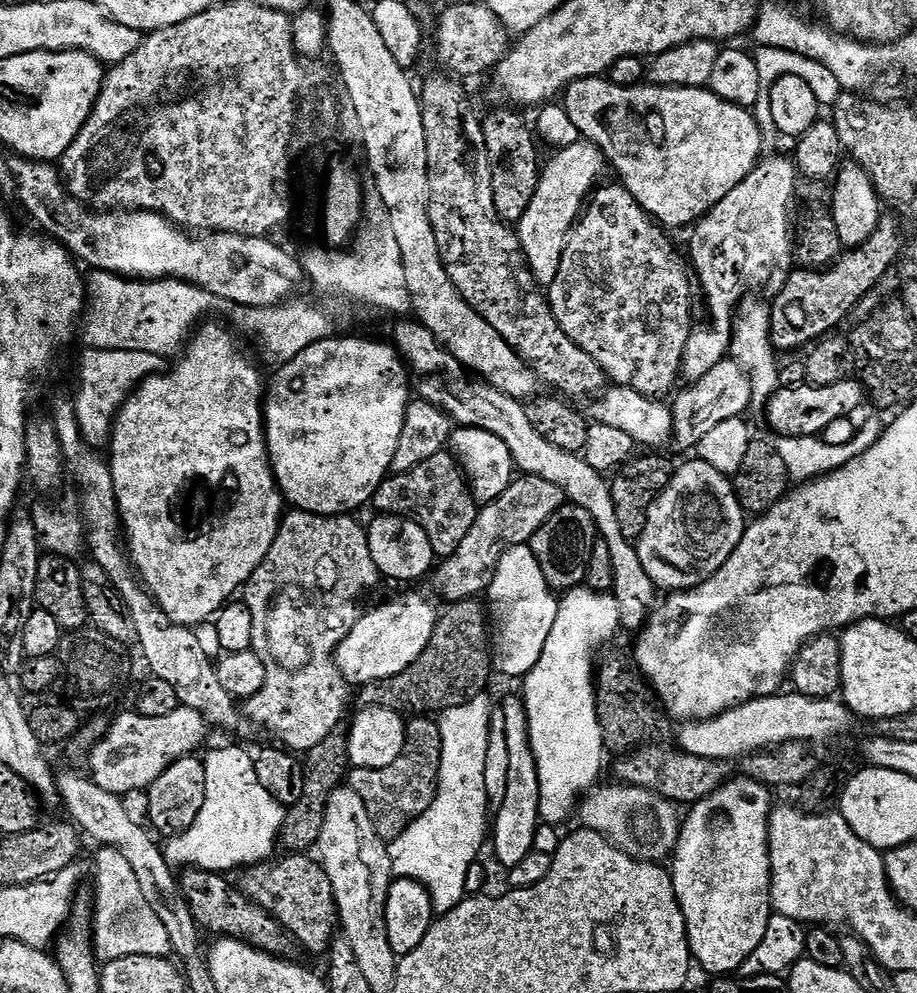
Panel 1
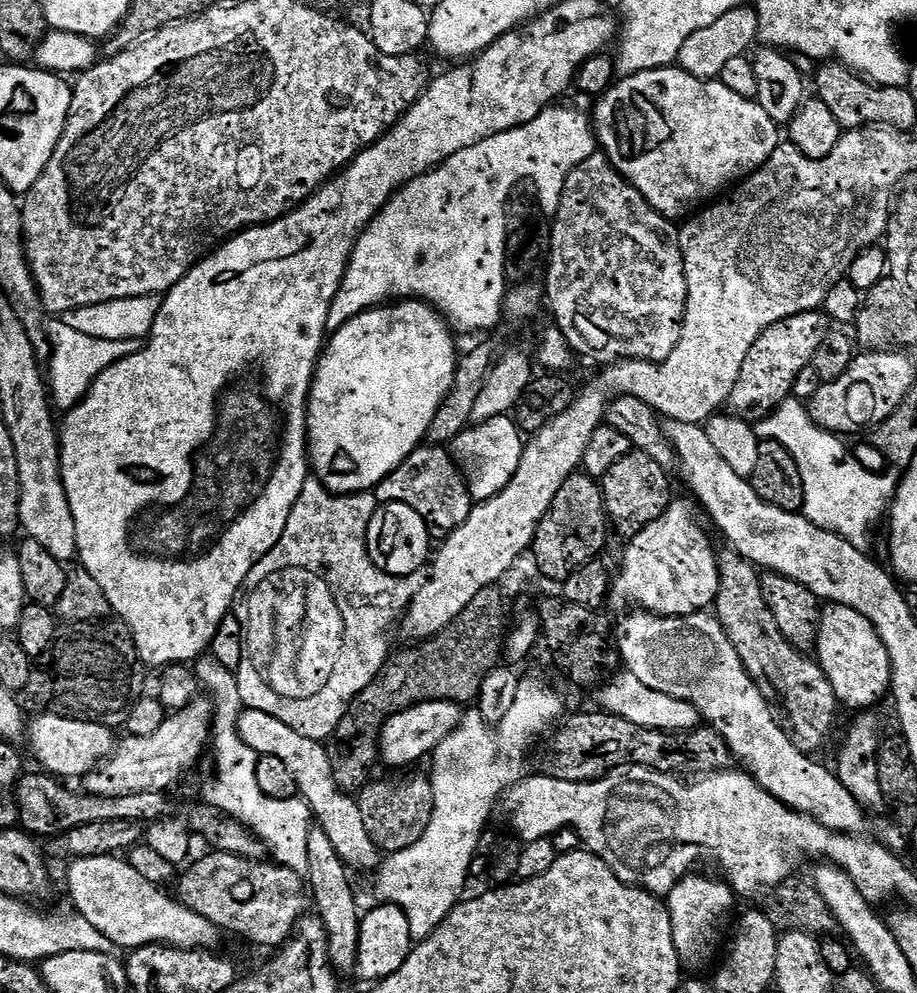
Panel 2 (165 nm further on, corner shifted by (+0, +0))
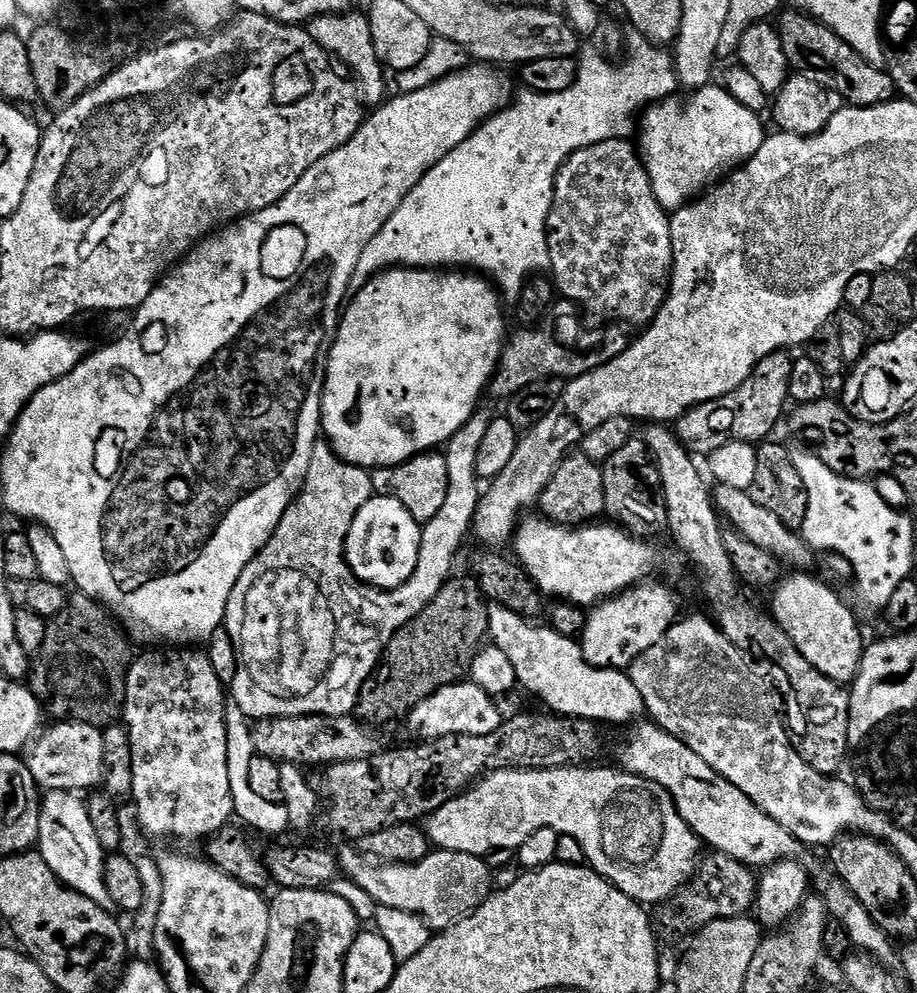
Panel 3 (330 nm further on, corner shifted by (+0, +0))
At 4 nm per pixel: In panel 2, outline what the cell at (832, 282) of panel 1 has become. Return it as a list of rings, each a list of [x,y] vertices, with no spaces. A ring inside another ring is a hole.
[[[820,310],[794,314],[782,322],[774,322],[774,326],[770,326],[764,331],[754,342],[754,346],[750,346],[750,354],[746,354],[746,362],[742,362],[738,382],[734,382],[734,390],[730,394],[726,405],[727,411],[737,420],[755,422],[767,418],[782,401],[792,396],[792,387],[796,377],[802,373],[802,370],[811,365],[814,354],[818,350],[818,345],[822,343],[822,338],[826,338],[829,330],[830,321]]]

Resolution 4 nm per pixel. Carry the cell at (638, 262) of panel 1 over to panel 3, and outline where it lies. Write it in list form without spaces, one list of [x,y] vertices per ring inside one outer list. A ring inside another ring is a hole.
[[[628,140],[598,142],[578,150],[560,167],[548,219],[550,276],[557,293],[565,301],[575,302],[583,311],[585,308],[608,320],[604,322],[644,326],[658,311],[656,287],[670,276],[672,239],[669,213],[656,200],[639,151],[630,145]]]

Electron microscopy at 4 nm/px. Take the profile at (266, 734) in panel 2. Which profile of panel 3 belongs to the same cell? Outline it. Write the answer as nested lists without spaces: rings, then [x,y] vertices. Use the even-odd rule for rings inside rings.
[[[348,846],[352,848],[339,849],[338,859],[340,862],[340,871],[346,877],[349,876],[366,895],[372,900],[377,900],[375,903],[381,908],[393,908],[394,910],[402,910],[403,912],[415,912],[424,917],[428,922],[428,927],[433,930],[443,930],[450,927],[452,924],[457,924],[462,918],[470,916],[474,910],[478,910],[478,906],[482,906],[487,902],[488,897],[494,891],[494,872],[488,867],[485,857],[475,856],[474,854],[466,854],[465,852],[446,852],[443,850],[432,850],[426,858],[422,858],[417,864],[389,864],[387,862],[378,862],[376,857],[369,854],[367,851],[361,850],[359,847]]]

